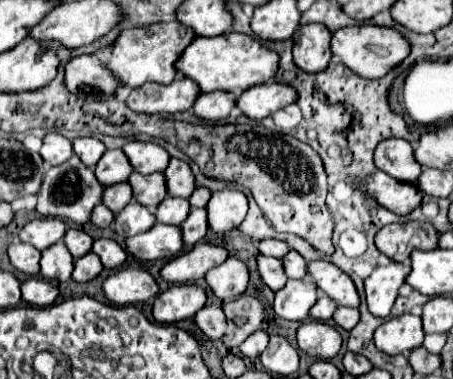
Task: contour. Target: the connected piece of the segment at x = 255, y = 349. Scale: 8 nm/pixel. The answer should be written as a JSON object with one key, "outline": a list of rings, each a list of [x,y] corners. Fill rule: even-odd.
{"outline":[[[257,330],[257,332],[253,332],[253,334],[239,346],[239,354],[253,360],[253,358],[257,358],[257,356],[267,348],[267,342],[269,342],[267,332]]]}

